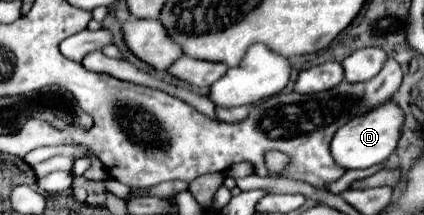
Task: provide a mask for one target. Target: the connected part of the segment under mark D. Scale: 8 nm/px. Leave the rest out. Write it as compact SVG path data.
M386 102L384 106L346 122L334 134L332 144L330 144L330 154L338 162L338 166L342 166L344 170L376 166L384 160L388 160L388 156L394 152L394 148L398 144L398 138L400 138L402 122L404 122L402 110L394 102Z

